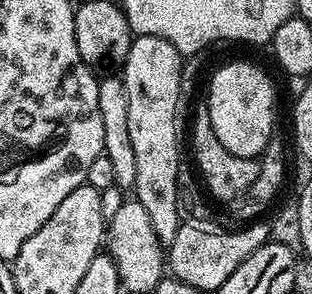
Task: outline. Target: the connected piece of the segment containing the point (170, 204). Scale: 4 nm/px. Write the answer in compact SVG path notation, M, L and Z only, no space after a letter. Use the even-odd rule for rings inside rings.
M138 35L129 44L129 52L123 64L123 78L127 89L127 125L131 132L131 146L135 149L135 185L131 189L135 201L147 209L151 217L151 229L157 231L161 246L168 249L175 241L182 223L179 209L175 205L177 196L177 178L183 166L181 159L181 139L177 136L177 106L181 103L181 63L183 56L175 48L159 37Z

